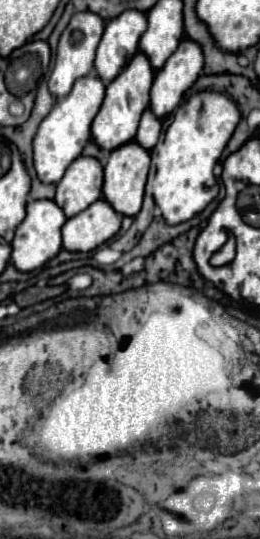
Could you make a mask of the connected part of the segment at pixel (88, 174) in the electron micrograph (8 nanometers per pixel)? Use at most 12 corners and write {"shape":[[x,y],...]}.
{"shape":[[78,157],[54,201],[74,217],[102,197],[102,165]]}

